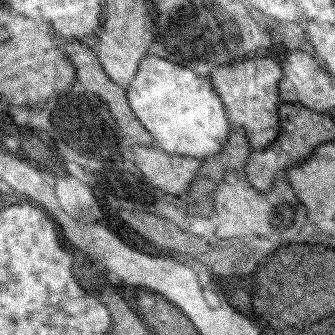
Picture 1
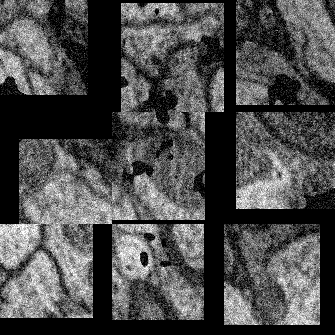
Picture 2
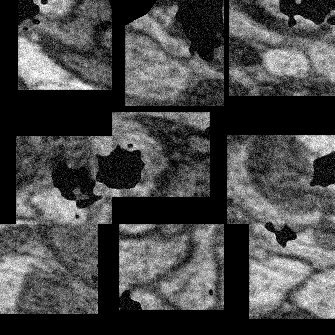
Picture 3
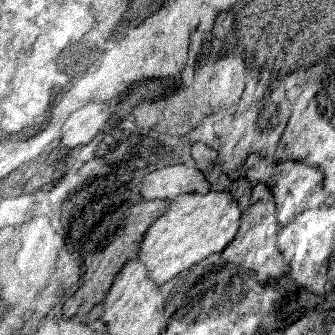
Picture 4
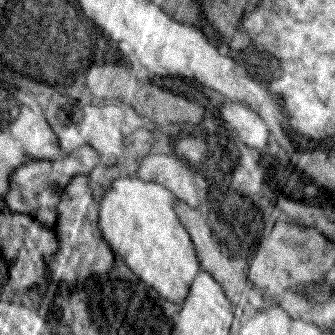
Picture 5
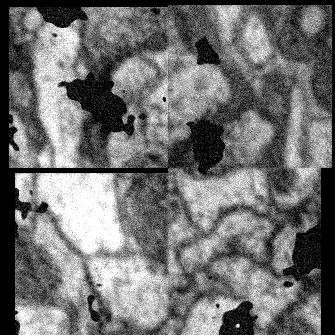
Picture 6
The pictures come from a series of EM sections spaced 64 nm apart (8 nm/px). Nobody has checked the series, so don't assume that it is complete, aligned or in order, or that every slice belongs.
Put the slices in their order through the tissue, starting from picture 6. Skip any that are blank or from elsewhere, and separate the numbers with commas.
6, 5, 4, 3, 2, 1

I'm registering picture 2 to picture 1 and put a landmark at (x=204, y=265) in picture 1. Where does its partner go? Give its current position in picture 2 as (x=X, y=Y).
(x=296, y=69)

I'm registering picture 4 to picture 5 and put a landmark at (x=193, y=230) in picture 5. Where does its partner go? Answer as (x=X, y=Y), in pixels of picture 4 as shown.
(x=146, y=222)

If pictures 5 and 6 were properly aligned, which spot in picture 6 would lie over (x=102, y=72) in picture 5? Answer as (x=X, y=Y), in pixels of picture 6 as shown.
(x=123, y=70)

